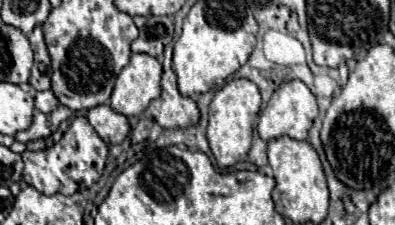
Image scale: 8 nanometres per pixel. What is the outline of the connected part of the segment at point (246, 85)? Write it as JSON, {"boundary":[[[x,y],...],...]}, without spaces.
{"boundary":[[[232,79],[220,91],[216,91],[210,103],[210,121],[206,137],[220,169],[234,167],[238,161],[246,159],[252,145],[252,133],[258,121],[258,113],[260,113],[260,91],[252,81]]]}

